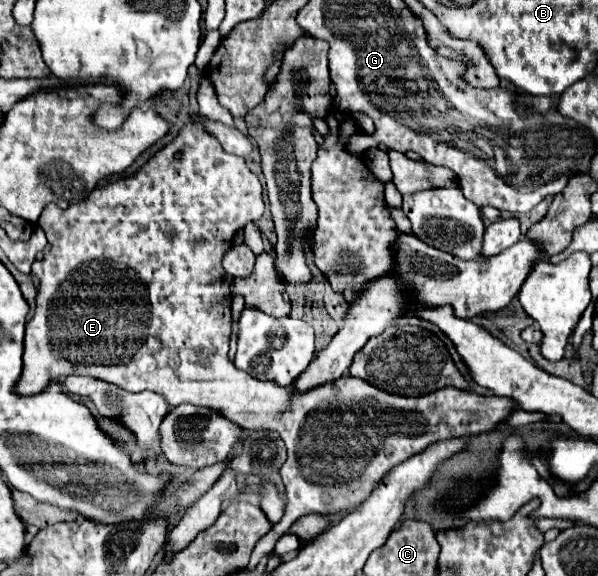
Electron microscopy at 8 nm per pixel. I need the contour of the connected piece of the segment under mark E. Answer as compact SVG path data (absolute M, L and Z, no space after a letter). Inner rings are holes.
M192 121L190 125L186 125L180 135L168 143L162 151L158 151L136 175L120 179L116 183L98 187L90 193L90 197L78 205L70 205L68 209L60 209L56 205L48 205L44 209L44 213L40 215L38 225L44 229L48 243L50 243L50 251L44 255L44 259L34 261L32 265L32 275L38 277L40 287L38 287L38 295L36 295L36 313L34 317L26 323L26 347L24 347L24 365L22 365L22 375L16 383L16 393L18 395L34 395L44 391L44 387L48 387L48 383L54 381L64 381L64 377L68 375L86 375L86 377L94 377L106 383L114 383L126 391L132 393L140 393L140 391L154 391L166 397L166 401L172 407L178 407L182 403L192 403L198 407L208 407L220 415L224 415L226 419L230 419L232 423L236 423L242 429L274 429L278 431L278 435L282 437L282 441L286 443L288 449L288 459L280 469L284 487L286 487L286 495L288 495L288 507L284 513L282 523L284 525L292 525L298 517L308 515L308 513L322 513L322 515L332 515L332 513L350 513L354 511L368 495L370 491L380 483L380 479L386 475L388 467L394 467L402 461L406 461L408 457L416 455L418 451L424 451L430 443L442 441L442 439L454 439L454 437L464 437L468 439L470 435L480 435L484 431L492 431L496 429L496 425L500 425L512 411L514 411L514 403L508 401L506 397L482 397L476 395L472 391L460 391L454 387L444 387L438 389L434 393L422 395L422 397L400 397L400 395L390 395L386 391L380 391L376 387L372 387L370 383L362 381L362 379L354 379L354 377L340 377L338 381L320 385L316 389L310 389L308 393L294 393L294 387L278 387L276 383L270 381L258 381L254 377L250 377L248 373L236 369L236 365L228 359L228 341L230 341L230 281L232 277L226 275L224 267L220 265L224 251L228 251L232 247L234 235L250 221L258 221L264 213L264 201L262 201L262 185L258 181L258 177L246 167L246 161L242 157L230 155L222 149L222 145L204 131L204 127L200 127L202 123ZM86 275L94 275L94 283L88 283L94 287L92 295L86 295Z

